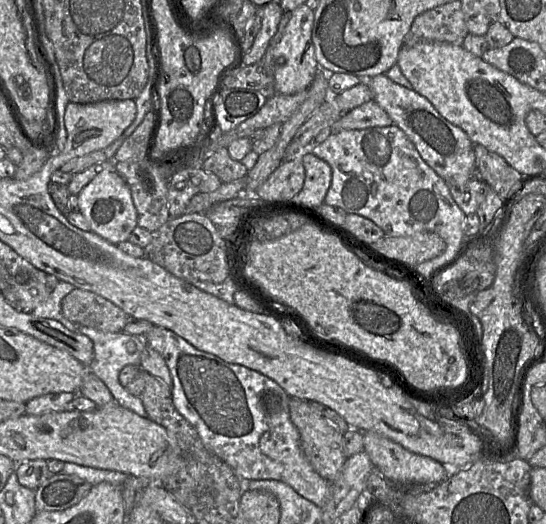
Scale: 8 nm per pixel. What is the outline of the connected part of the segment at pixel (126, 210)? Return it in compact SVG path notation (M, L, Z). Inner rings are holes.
M116 170L100 171L78 194L80 212L88 221L92 232L117 245L127 241L137 226L137 210L131 190Z

